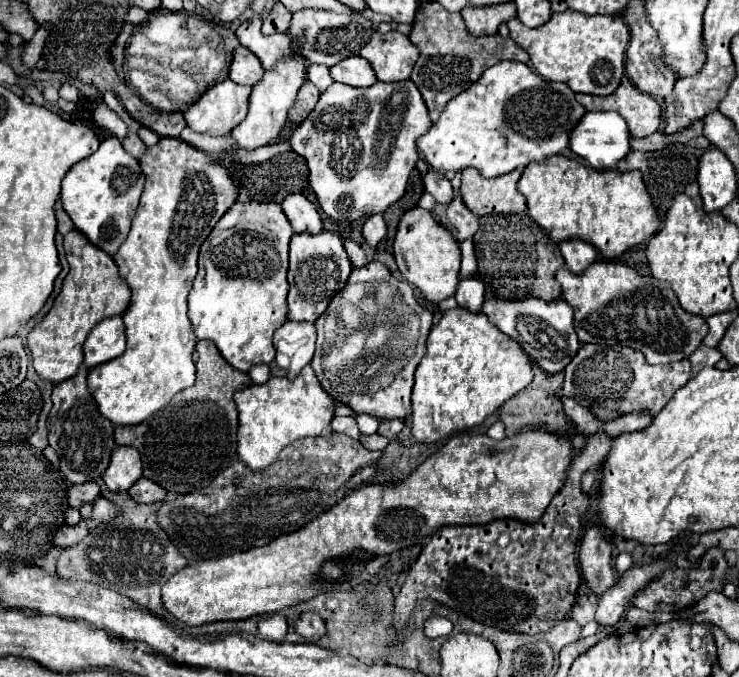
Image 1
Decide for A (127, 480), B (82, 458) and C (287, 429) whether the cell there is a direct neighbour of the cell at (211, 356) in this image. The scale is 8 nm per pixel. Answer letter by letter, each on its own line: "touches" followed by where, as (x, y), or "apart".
A: touches (138, 452)
B: touches (114, 436)
C: touches (237, 418)

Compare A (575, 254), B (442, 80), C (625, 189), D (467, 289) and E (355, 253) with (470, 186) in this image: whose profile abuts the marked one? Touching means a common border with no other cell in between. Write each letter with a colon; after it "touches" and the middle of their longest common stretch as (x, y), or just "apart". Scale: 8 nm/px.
A: apart
B: apart
C: touches (521, 192)
D: apart
E: apart

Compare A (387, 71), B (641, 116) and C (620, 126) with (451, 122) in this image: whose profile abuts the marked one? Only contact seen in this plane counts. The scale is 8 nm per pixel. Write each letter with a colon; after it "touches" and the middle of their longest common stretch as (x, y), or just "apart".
A: apart
B: touches (579, 102)
C: touches (574, 127)

